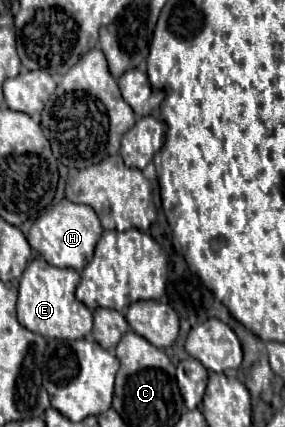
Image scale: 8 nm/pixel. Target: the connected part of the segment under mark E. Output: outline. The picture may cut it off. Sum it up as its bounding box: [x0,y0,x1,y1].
[18,257,92,339]

